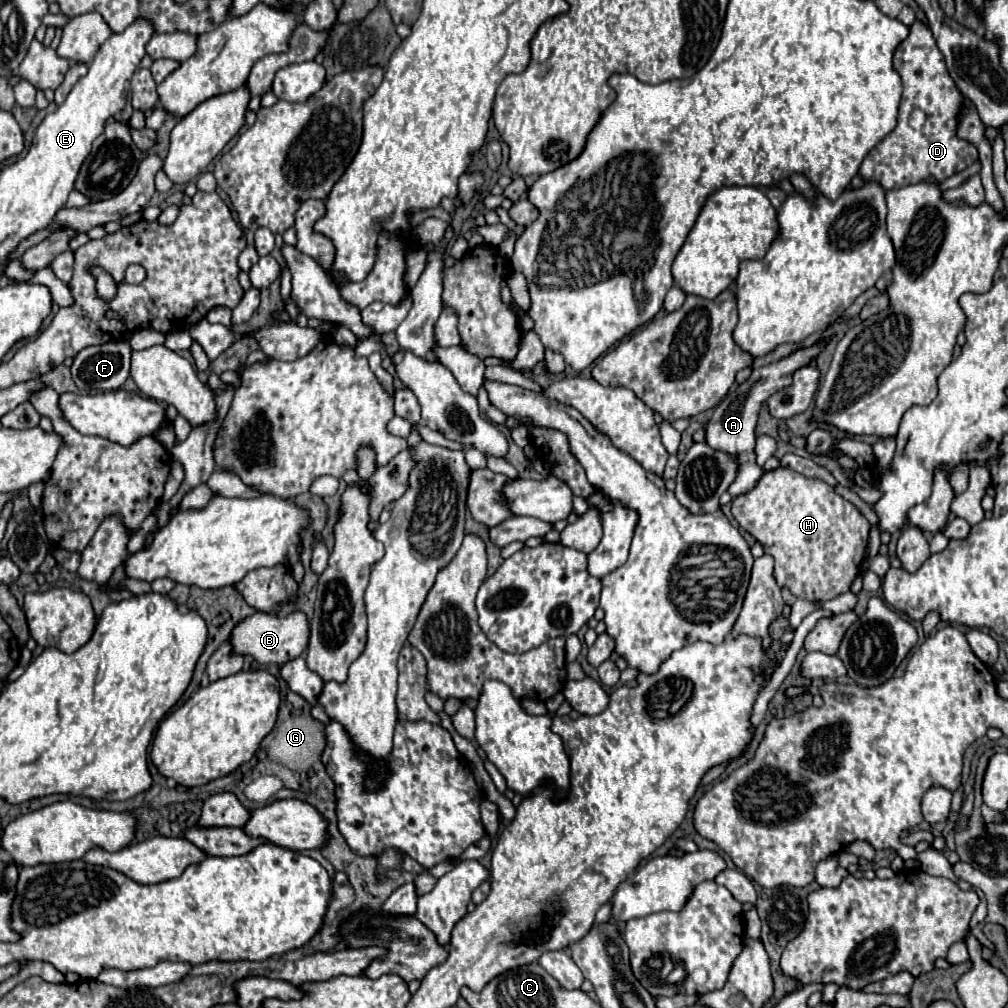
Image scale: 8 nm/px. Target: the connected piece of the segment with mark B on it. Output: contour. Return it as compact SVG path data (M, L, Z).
M256 611L254 615L246 617L232 629L232 651L238 655L250 655L258 663L276 663L282 665L282 661L290 661L294 657L300 657L304 649L308 647L308 621L306 615L300 611L294 611L286 617L270 615Z

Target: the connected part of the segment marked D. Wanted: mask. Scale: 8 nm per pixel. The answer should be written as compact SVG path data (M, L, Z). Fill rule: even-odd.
M914 21L910 25L910 35L894 51L894 69L902 77L904 85L898 125L866 155L860 165L862 179L876 181L884 189L900 189L920 181L942 181L964 171L978 159L976 145L960 139L956 133L966 99L948 75L944 57L936 47L932 31L922 21ZM912 109L926 111L928 119L920 131L914 131L908 125Z

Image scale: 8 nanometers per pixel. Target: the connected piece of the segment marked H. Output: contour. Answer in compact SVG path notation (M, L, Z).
M786 467L766 471L752 491L732 499L732 515L738 525L764 547L764 553L774 557L776 583L780 587L788 587L800 599L822 601L850 591L854 579L862 571L862 563L868 557L868 519L850 501L840 497L826 481L806 477Z

